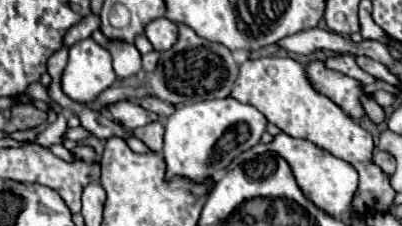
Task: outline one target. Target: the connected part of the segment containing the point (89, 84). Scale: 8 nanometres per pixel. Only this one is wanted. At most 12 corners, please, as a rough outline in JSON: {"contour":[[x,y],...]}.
{"contour":[[92,38],[76,42],[62,92],[92,102],[116,82],[112,56]]}

